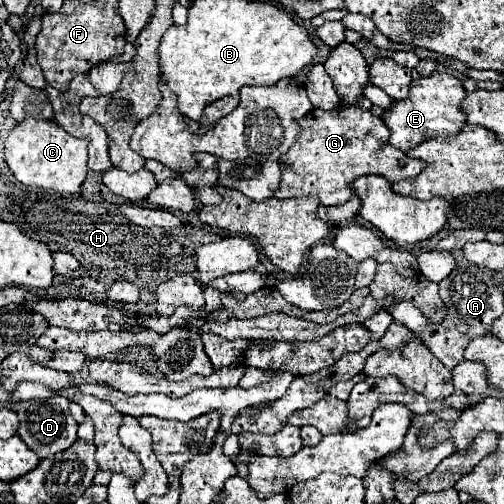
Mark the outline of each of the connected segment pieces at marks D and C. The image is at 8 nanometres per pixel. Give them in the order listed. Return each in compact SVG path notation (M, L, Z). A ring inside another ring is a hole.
M54 395L54 397L48 397L46 401L44 399L30 399L30 401L22 401L18 403L16 407L16 413L18 413L18 419L20 419L20 429L18 429L18 435L22 437L22 441L40 457L40 459L46 459L54 453L60 453L64 451L66 447L70 447L70 443L74 443L74 439L78 437L76 431L78 431L78 423L72 419L70 411L68 411L68 399L66 397L60 397L60 395Z
M24 119L6 137L6 163L22 185L76 193L86 179L86 139L76 139L62 131L54 121Z

